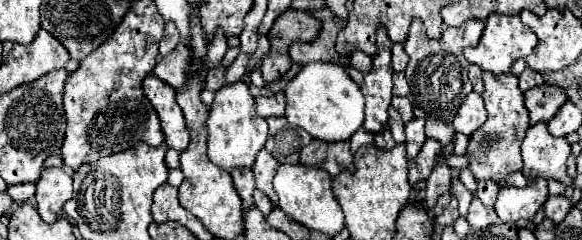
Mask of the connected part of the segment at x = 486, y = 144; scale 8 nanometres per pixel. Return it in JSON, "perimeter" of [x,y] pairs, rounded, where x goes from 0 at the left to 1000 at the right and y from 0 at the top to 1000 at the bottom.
{"perimeter":[[[830,300],[830,342],[833,342],[833,450],[840,467],[837,508],[820,533],[806,567],[806,608],[802,608],[802,667],[806,667],[806,708],[816,733],[816,750],[847,750],[851,767],[861,767],[871,750],[875,725],[895,708],[895,592],[899,567],[909,533],[909,483],[905,450],[899,433],[899,383],[888,358],[888,317],[881,308],[847,308],[847,300]]]}

